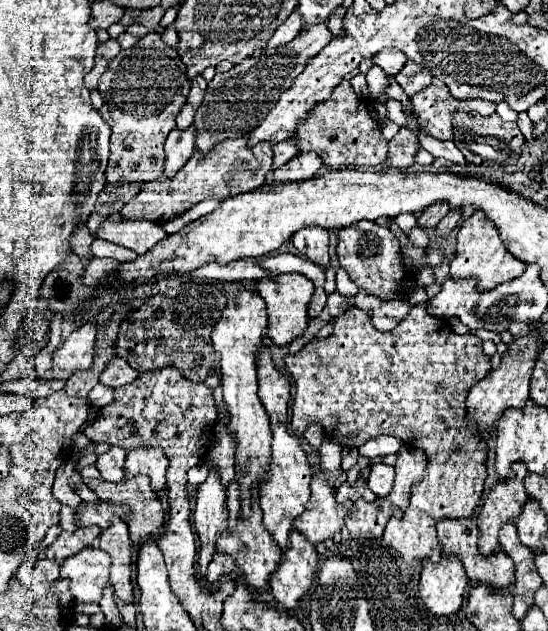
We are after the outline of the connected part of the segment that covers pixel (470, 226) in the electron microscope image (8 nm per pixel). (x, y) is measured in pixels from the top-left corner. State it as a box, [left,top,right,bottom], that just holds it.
[450,212,526,290]

